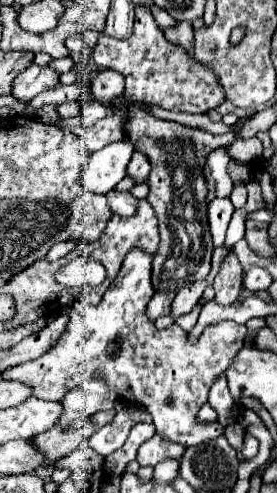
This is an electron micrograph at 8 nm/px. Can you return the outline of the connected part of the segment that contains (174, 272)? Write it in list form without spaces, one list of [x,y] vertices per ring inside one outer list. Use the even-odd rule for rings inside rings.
[[[122,95],[104,105],[108,105],[110,111],[120,109],[126,115],[126,141],[134,143],[134,149],[144,153],[152,165],[152,189],[148,193],[148,203],[156,211],[160,227],[160,243],[158,251],[154,253],[152,271],[156,271],[160,279],[172,279],[174,283],[190,285],[204,279],[210,273],[210,257],[214,249],[208,227],[208,185],[204,179],[204,165],[208,153],[222,147],[224,143],[232,143],[236,133],[210,135],[180,123],[162,121],[152,117],[146,109],[128,103]]]

